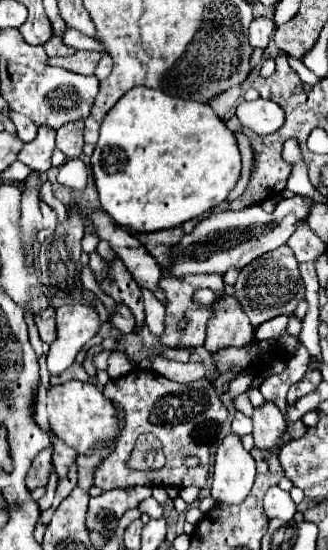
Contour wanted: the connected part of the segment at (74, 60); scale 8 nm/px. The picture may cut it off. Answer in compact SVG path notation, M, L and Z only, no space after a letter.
M78 50L76 54L72 56L54 56L48 60L50 66L60 66L60 68L66 68L70 72L76 72L76 74L94 74L94 68L98 64L98 60L102 58L100 52L88 52L88 50Z

